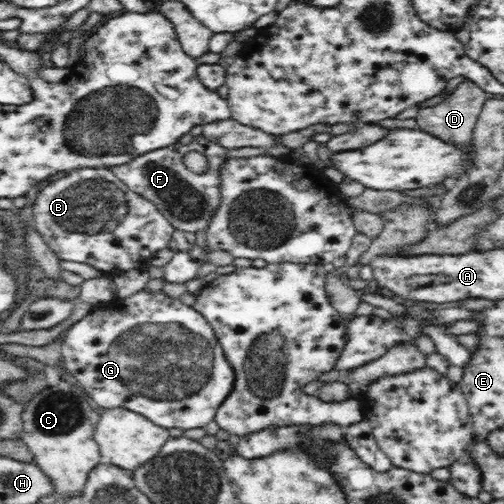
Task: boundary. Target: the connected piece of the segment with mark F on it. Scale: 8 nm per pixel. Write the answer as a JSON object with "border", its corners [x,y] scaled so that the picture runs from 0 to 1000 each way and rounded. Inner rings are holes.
{"border":[[[397,268],[389,270],[377,286],[341,286],[240,325],[238,333],[218,333],[218,337],[254,369],[258,379],[278,385],[290,397],[300,397],[333,440],[341,442],[347,456],[387,462],[413,452],[413,440],[421,437],[425,421],[440,401],[438,341],[444,321],[452,317],[452,296]],[[383,300],[397,302],[413,313],[415,333],[405,347],[385,345],[369,335],[363,323],[365,310]]]}

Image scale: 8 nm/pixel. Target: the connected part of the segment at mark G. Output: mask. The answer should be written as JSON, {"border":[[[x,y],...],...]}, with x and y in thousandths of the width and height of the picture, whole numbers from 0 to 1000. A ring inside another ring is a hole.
{"border":[[[286,575],[248,593],[226,589],[210,603],[188,607],[131,657],[121,714],[133,748],[169,772],[188,810],[250,810],[327,851],[405,851],[427,833],[433,808],[464,770],[464,736],[413,637],[397,617],[353,591],[341,593],[321,575]]]}

